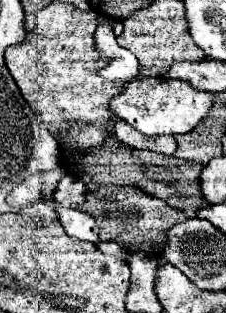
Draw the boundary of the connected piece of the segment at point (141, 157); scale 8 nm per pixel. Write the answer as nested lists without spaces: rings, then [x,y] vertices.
[[[109,136],[99,150],[93,150],[83,160],[79,160],[77,168],[71,174],[83,180],[87,190],[95,190],[101,186],[111,186],[111,184],[135,186],[151,196],[165,200],[173,208],[183,210],[187,218],[195,218],[201,206],[209,206],[209,202],[205,202],[205,196],[201,194],[201,170],[203,170],[201,162],[137,150],[131,146],[125,146],[115,136]]]

